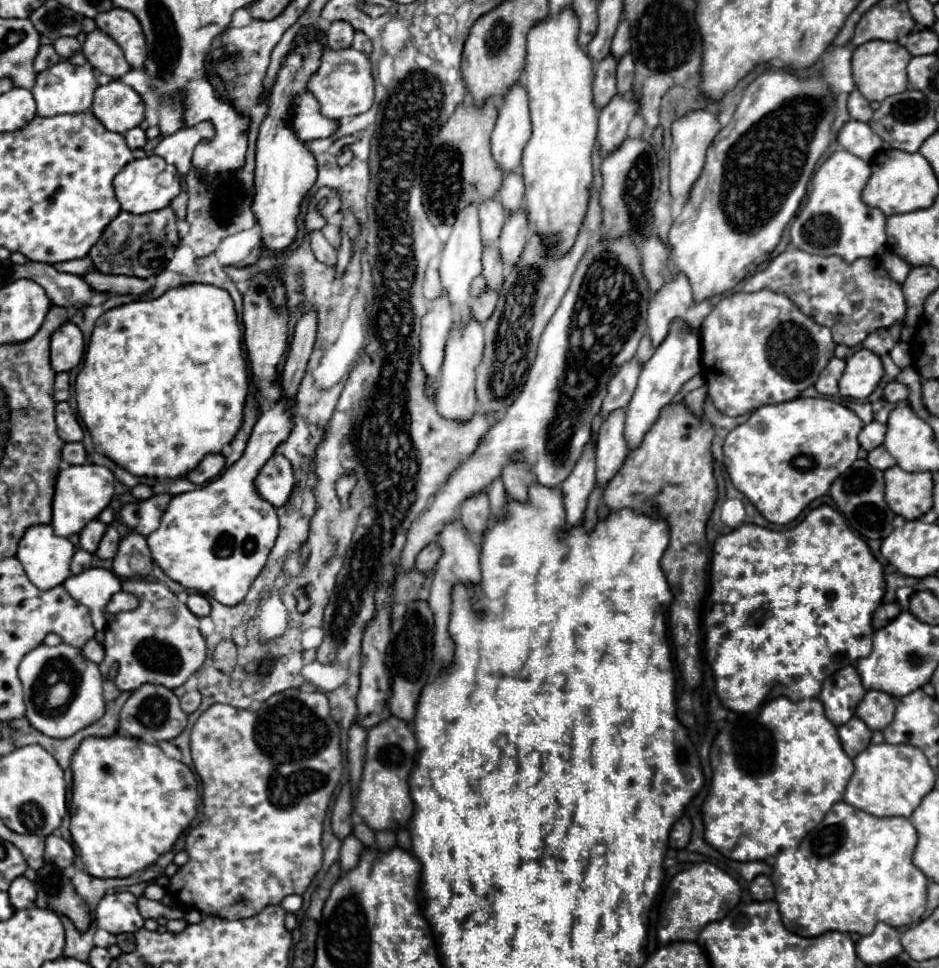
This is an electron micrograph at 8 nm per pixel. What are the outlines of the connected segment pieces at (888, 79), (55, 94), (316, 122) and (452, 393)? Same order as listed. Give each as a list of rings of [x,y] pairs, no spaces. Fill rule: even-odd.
[[[868,41],[854,49],[852,55],[852,75],[856,89],[868,99],[868,101],[884,101],[890,95],[902,93],[908,85],[906,79],[906,65],[912,59],[912,55],[898,43],[890,41]]]
[[[60,61],[58,65],[38,73],[32,95],[36,99],[40,117],[54,117],[54,115],[66,115],[66,113],[72,115],[72,113],[84,113],[90,109],[96,87],[98,85],[96,85],[94,69],[90,63],[76,67],[76,65],[70,65],[66,61]]]
[[[304,93],[294,103],[292,127],[298,133],[298,137],[308,143],[314,139],[332,137],[338,131],[338,121],[324,117],[320,113],[320,105],[316,97],[312,97],[312,93]]]
[[[474,319],[468,321],[468,325],[452,327],[448,345],[446,345],[446,357],[438,381],[438,391],[436,391],[436,411],[450,421],[456,423],[466,423],[472,419],[476,413],[476,393],[474,393],[474,369],[482,361],[482,351],[484,351],[484,327],[476,323]]]

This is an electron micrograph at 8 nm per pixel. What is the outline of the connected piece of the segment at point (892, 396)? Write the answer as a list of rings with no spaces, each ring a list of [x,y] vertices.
[[[890,381],[886,387],[884,387],[884,397],[890,401],[890,403],[898,403],[902,399],[908,397],[908,389],[898,383],[898,381]]]

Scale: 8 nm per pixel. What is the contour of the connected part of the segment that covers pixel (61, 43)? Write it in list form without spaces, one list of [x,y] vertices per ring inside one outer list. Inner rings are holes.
[[[60,37],[54,41],[54,49],[62,59],[68,59],[76,51],[80,51],[80,43],[76,37]]]

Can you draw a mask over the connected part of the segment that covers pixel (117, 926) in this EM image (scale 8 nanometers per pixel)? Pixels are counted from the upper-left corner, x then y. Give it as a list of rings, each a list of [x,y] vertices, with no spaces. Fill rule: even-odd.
[[[110,893],[98,903],[96,925],[108,933],[136,933],[144,927],[144,919],[138,913],[136,897],[132,893]]]

